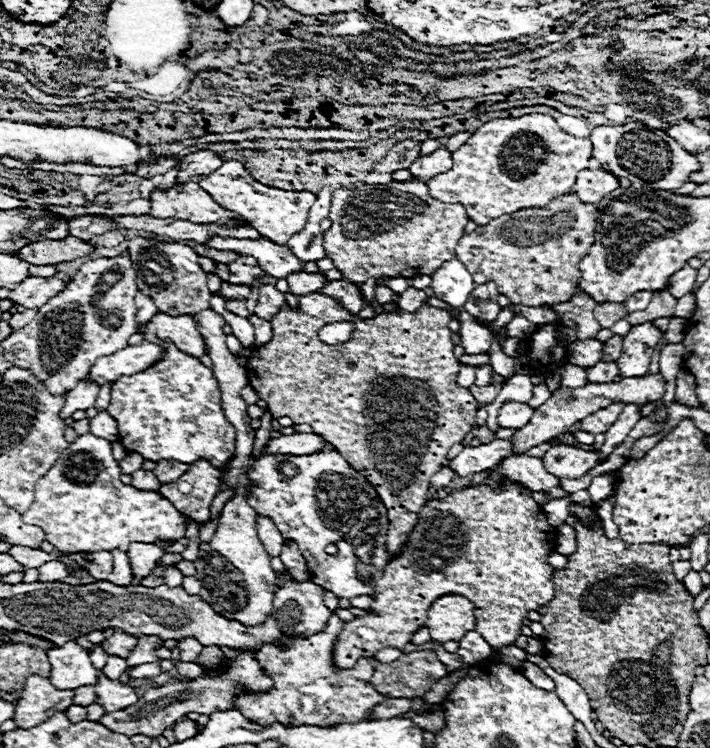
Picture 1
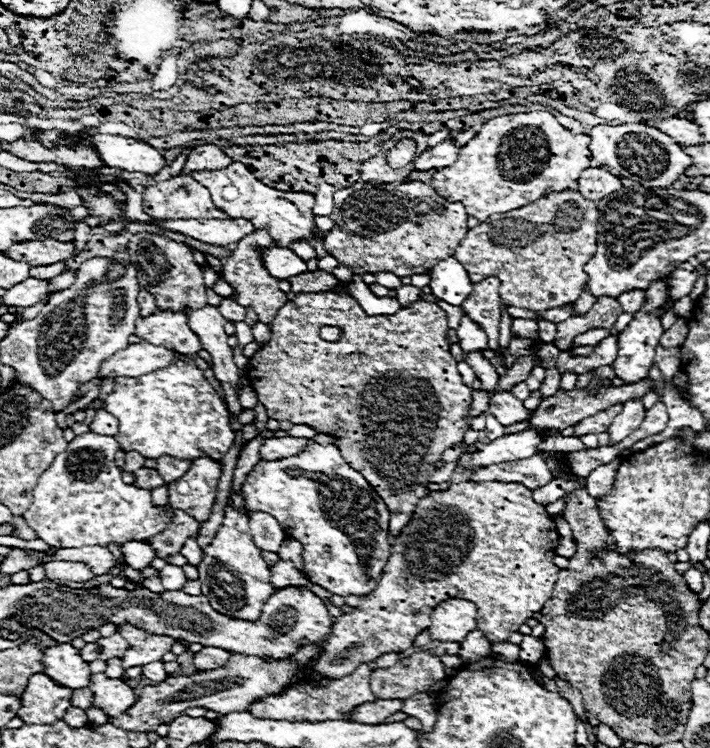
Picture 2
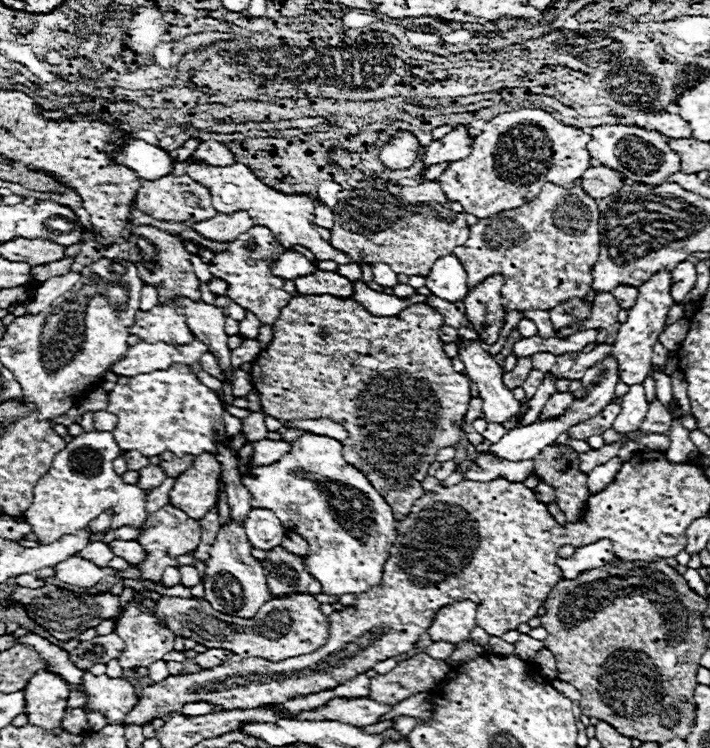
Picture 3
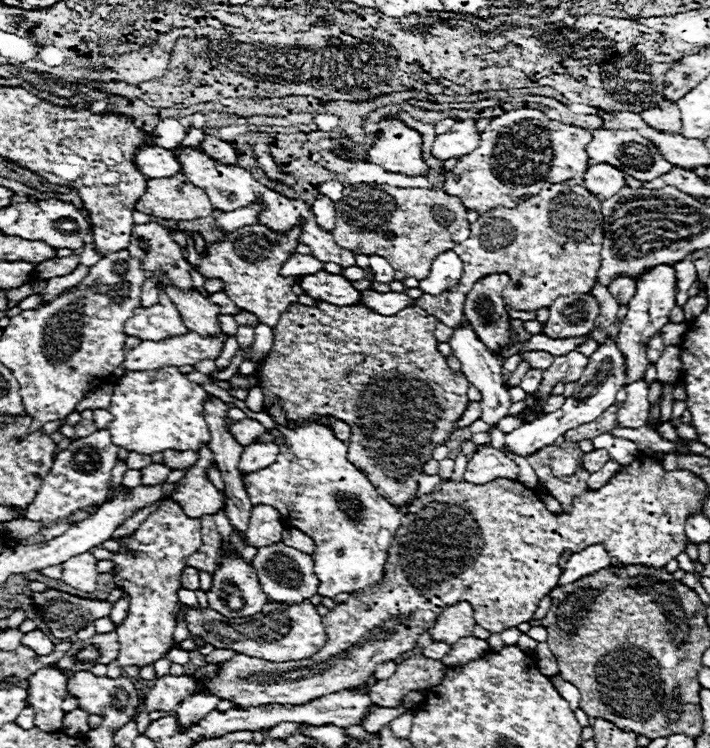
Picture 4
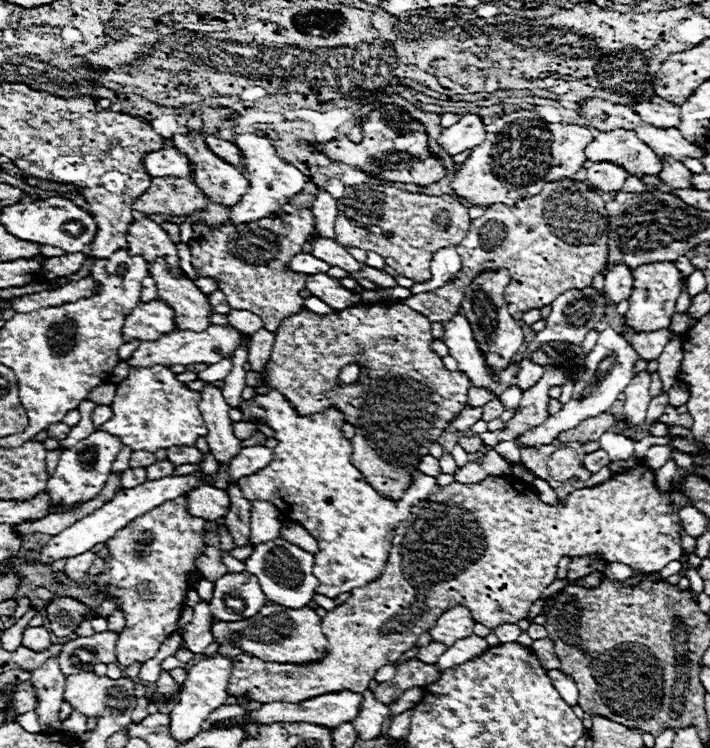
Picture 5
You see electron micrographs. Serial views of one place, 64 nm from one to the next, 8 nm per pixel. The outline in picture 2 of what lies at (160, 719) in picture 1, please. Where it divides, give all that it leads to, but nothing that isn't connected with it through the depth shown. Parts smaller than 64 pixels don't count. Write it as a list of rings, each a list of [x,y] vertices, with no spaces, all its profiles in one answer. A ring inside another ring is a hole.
[[[232,654],[230,660],[214,670],[196,672],[190,676],[168,676],[164,682],[156,686],[146,686],[136,700],[136,704],[126,710],[120,718],[108,718],[114,726],[120,726],[124,730],[156,730],[158,724],[168,724],[176,714],[182,714],[190,706],[204,706],[206,710],[214,710],[218,714],[230,714],[230,712],[248,712],[250,704],[256,700],[262,700],[266,696],[274,696],[286,690],[286,686],[294,680],[304,678],[306,672],[302,666],[292,662],[290,658],[276,660],[276,662],[264,662],[258,656],[242,656]]]

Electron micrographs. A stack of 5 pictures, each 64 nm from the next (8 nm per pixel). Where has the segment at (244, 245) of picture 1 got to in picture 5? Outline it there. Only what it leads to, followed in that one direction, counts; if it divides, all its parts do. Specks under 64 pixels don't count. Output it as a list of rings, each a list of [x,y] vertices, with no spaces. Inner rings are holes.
[[[296,254],[290,264],[288,264],[290,270],[296,270],[300,274],[320,274],[320,272],[328,272],[330,266],[326,262],[322,262],[320,258],[314,258],[312,254]]]

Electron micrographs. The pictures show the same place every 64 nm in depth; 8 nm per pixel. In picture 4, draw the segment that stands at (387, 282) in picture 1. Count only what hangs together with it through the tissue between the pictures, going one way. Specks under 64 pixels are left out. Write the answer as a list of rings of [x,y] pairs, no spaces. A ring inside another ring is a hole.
[[[370,256],[370,266],[374,268],[374,280],[376,282],[390,282],[394,278],[392,266],[382,256]]]

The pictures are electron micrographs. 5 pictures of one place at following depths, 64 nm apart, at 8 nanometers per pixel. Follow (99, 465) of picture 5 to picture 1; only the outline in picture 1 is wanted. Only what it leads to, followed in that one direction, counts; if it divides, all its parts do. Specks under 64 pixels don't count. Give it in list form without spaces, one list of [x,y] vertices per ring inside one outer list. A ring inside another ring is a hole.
[[[82,434],[70,444],[68,450],[64,450],[64,454],[60,454],[56,464],[36,482],[34,502],[28,508],[28,512],[22,514],[22,518],[32,526],[40,526],[46,534],[46,540],[60,552],[112,552],[114,548],[128,552],[128,546],[132,542],[154,544],[160,538],[184,536],[184,516],[166,498],[160,498],[156,492],[144,492],[130,484],[122,484],[120,476],[120,466],[112,456],[112,442],[106,438],[98,438],[94,434]]]

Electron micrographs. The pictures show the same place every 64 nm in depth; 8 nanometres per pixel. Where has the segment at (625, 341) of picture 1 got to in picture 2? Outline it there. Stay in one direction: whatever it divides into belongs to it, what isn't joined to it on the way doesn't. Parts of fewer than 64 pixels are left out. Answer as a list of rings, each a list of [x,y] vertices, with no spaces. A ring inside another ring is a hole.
[[[660,280],[660,282],[652,282],[646,290],[646,300],[644,300],[644,306],[632,314],[632,320],[630,324],[618,334],[618,356],[616,356],[616,362],[612,364],[614,366],[614,372],[618,378],[622,378],[624,382],[632,384],[632,382],[638,382],[638,380],[644,380],[648,378],[648,372],[652,368],[652,360],[654,360],[654,350],[658,346],[658,340],[664,332],[662,324],[660,324],[660,318],[662,314],[658,314],[658,310],[666,304],[666,300],[670,298],[668,296],[668,280]]]

